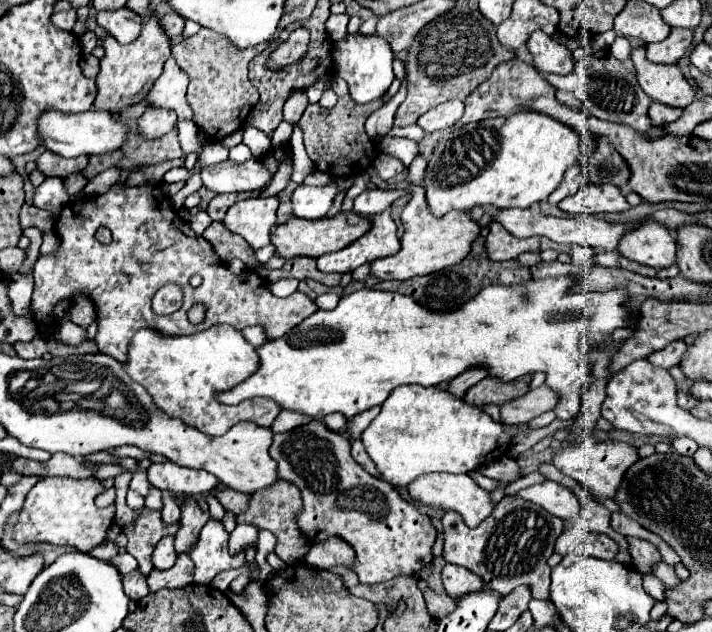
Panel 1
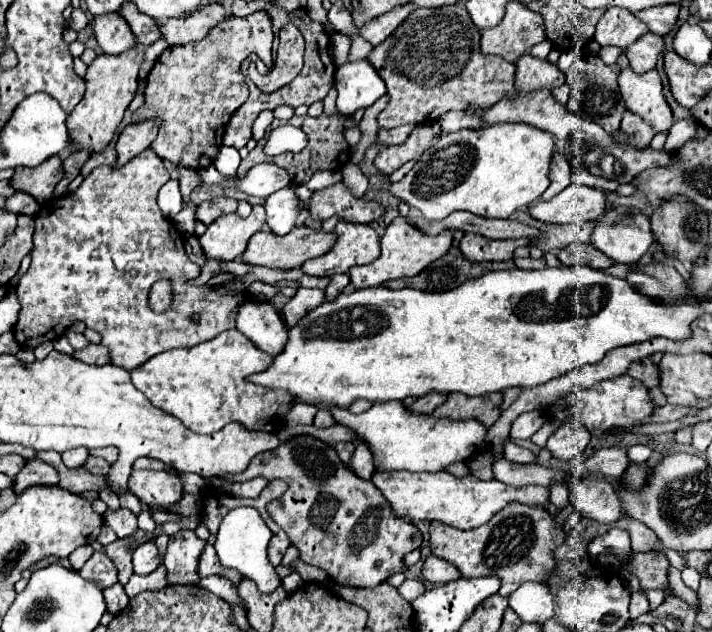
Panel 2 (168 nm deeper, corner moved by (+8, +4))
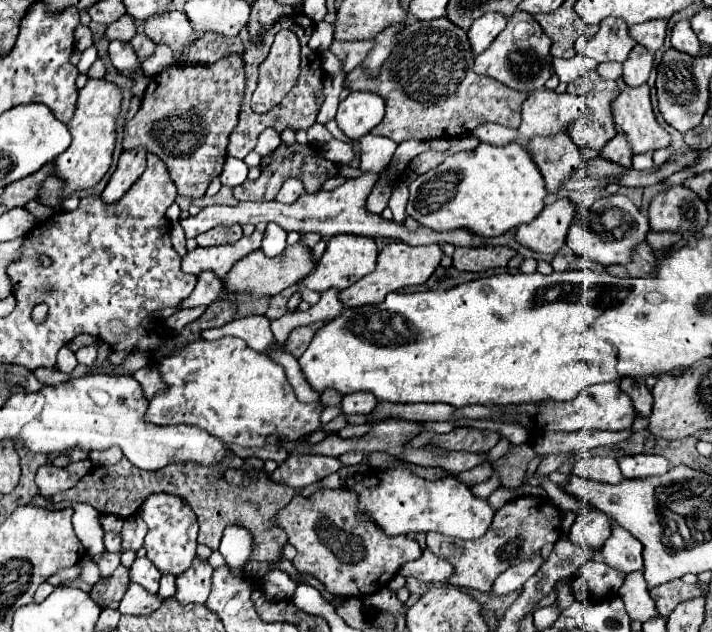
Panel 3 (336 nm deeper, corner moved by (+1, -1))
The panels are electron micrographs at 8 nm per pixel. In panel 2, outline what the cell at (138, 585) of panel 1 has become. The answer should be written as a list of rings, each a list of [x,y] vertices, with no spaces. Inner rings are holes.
[[[120,582],[108,586],[104,590],[104,598],[106,598],[106,604],[108,604],[108,612],[112,612],[112,614],[118,614],[120,610],[124,610],[130,602],[130,598],[128,598],[128,594],[126,594],[126,590]]]

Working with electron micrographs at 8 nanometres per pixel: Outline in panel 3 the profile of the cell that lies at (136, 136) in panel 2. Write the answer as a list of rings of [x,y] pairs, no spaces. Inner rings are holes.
[[[131,149],[131,151],[121,153],[117,169],[111,175],[105,191],[101,193],[103,203],[107,203],[107,205],[117,203],[129,191],[129,187],[137,181],[137,177],[143,175],[145,155],[147,155],[145,149]]]

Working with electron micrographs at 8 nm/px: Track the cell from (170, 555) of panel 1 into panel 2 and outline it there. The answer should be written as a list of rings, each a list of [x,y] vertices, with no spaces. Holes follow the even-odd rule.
[[[148,540],[144,544],[140,544],[134,552],[134,572],[136,574],[150,574],[154,572],[162,562],[162,556],[154,544],[154,540]]]

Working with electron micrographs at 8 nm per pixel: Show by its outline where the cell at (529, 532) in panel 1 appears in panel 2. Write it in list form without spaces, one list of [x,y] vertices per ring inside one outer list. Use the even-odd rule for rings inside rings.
[[[508,504],[506,508],[502,508],[490,522],[468,530],[468,532],[458,532],[458,528],[440,524],[440,522],[432,522],[430,526],[430,548],[432,554],[438,558],[444,558],[448,562],[452,562],[464,578],[480,578],[480,576],[496,576],[500,578],[502,586],[500,586],[500,594],[510,596],[520,584],[524,582],[544,582],[548,580],[550,572],[556,568],[556,558],[554,550],[566,540],[564,530],[560,530],[554,524],[554,516],[548,514],[544,508],[528,508],[524,504]]]

